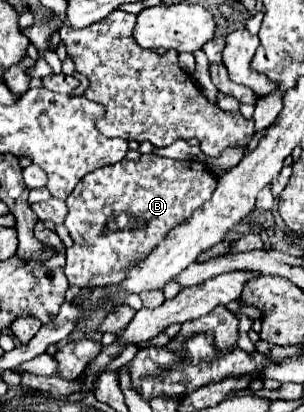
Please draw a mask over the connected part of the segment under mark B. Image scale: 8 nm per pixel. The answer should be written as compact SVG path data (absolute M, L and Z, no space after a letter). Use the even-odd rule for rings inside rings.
M155 153L141 155L137 161L121 159L119 163L87 173L67 197L69 213L65 227L73 239L65 265L69 285L107 287L121 283L173 227L183 223L213 195L215 185L217 177L205 163L195 159L167 159ZM113 225L137 227L111 229Z

